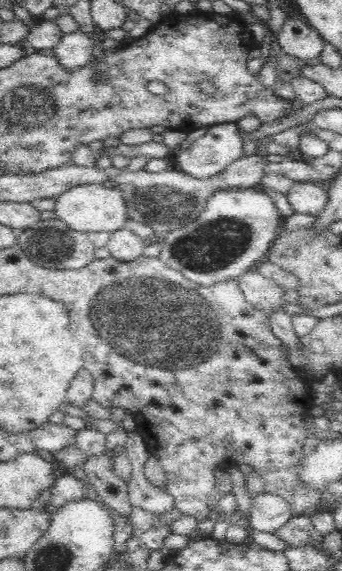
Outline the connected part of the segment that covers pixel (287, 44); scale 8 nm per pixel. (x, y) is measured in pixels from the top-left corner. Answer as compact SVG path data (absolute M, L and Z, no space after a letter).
M290 16L276 36L281 50L303 61L319 57L324 49L324 38L306 21Z

